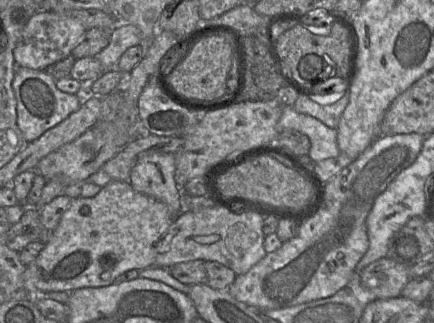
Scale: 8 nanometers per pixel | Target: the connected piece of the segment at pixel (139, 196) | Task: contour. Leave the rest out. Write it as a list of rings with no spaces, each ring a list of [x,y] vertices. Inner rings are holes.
[[[112,179],[94,197],[72,198],[53,238],[24,272],[29,291],[26,300],[35,304],[36,296],[45,292],[108,286],[122,273],[153,266],[156,244],[166,235],[175,217],[164,202],[134,190],[126,181]],[[83,206],[89,207],[88,215],[81,213]]]

